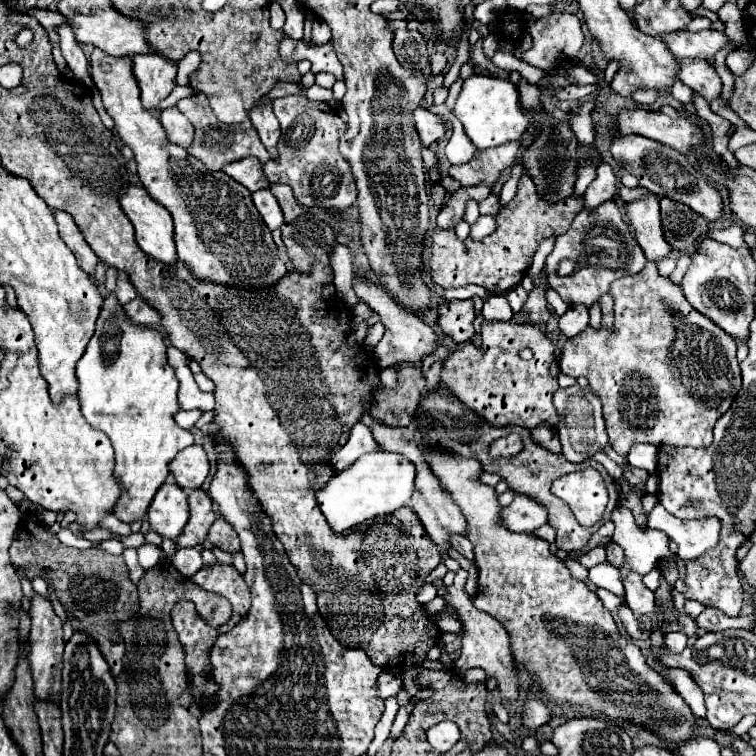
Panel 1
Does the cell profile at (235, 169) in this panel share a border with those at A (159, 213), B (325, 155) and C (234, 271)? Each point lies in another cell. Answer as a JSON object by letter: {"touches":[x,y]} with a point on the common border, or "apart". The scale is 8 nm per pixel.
{"A":"apart","B":{"touches":[265,175]},"C":{"touches":[236,180]}}

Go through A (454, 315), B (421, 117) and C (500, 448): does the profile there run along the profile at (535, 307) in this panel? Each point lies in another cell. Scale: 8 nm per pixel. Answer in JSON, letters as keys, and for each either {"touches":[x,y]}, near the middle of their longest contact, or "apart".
{"A":"apart","B":"apart","C":"apart"}

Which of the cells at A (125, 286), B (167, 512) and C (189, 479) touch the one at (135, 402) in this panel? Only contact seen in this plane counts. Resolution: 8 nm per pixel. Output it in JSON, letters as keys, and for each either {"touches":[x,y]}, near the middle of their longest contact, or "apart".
{"A":{"touches":[117,299]},"B":{"touches":[151,499]},"C":{"touches":[176,454]}}

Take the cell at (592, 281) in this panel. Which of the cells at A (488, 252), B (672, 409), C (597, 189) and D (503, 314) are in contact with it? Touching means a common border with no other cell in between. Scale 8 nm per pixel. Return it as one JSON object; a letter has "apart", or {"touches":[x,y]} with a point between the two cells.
{"A":{"touches":[571,224]},"B":{"touches":[626,276]},"C":{"touches":[599,204]},"D":"apart"}

